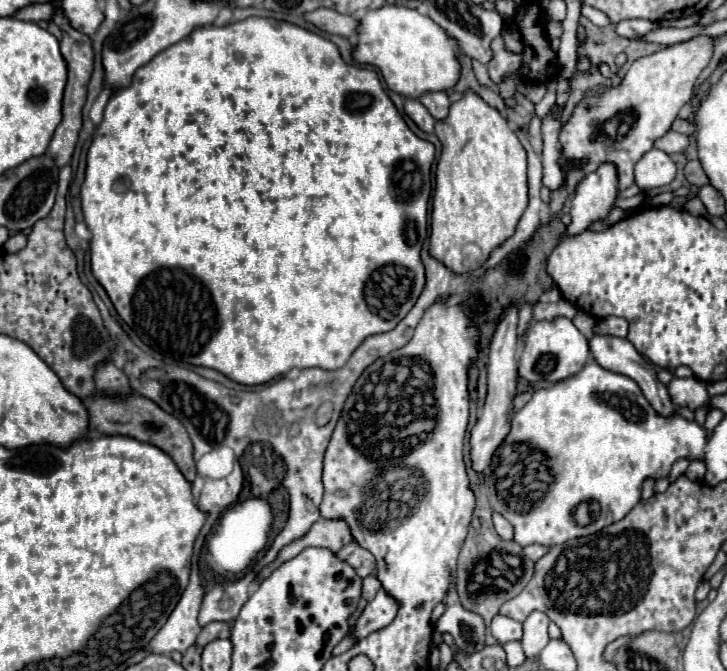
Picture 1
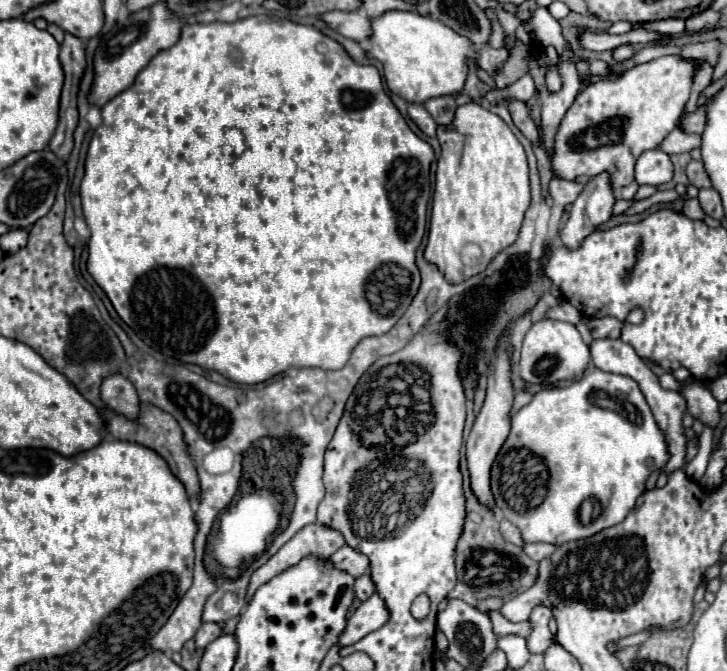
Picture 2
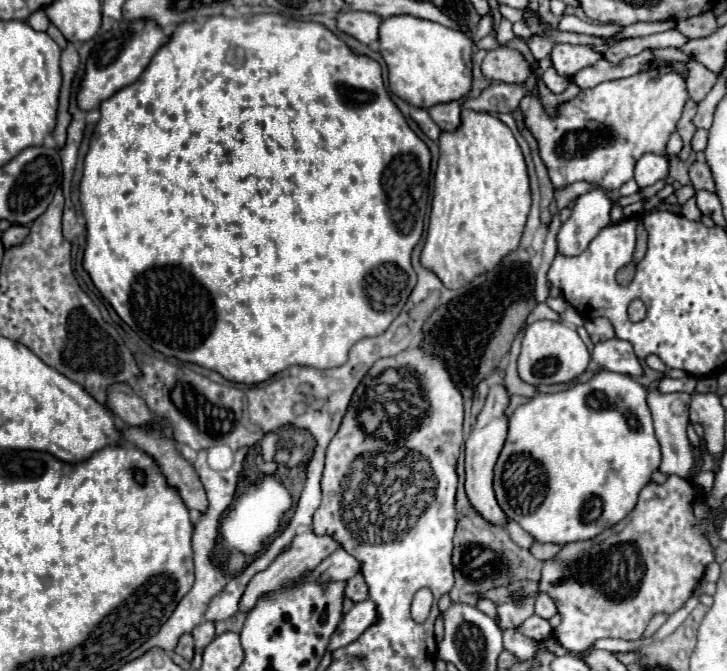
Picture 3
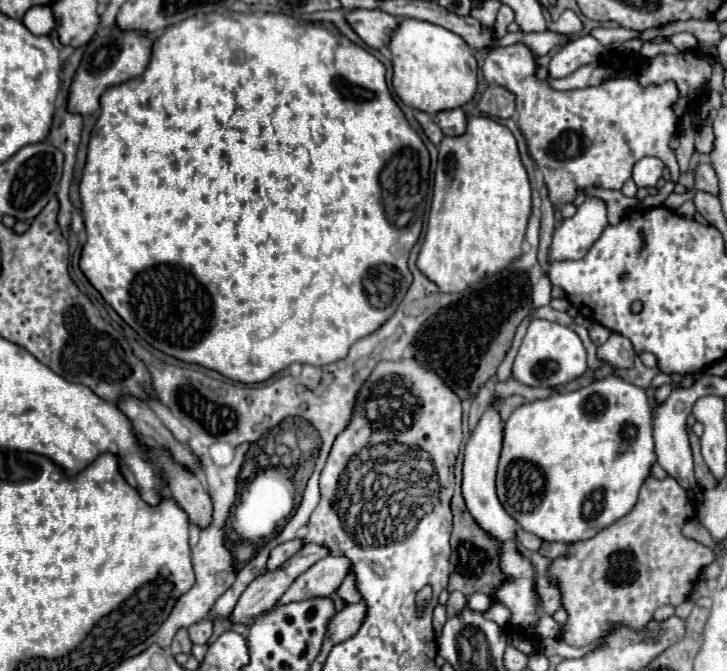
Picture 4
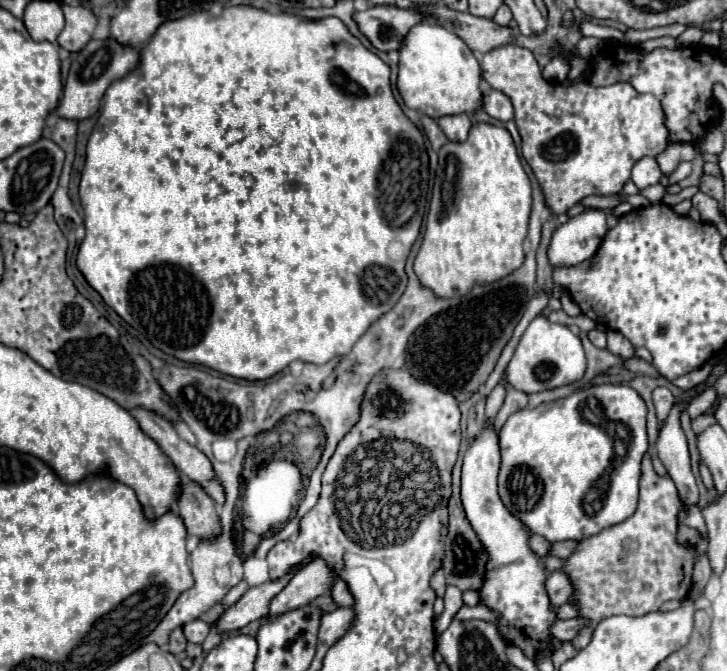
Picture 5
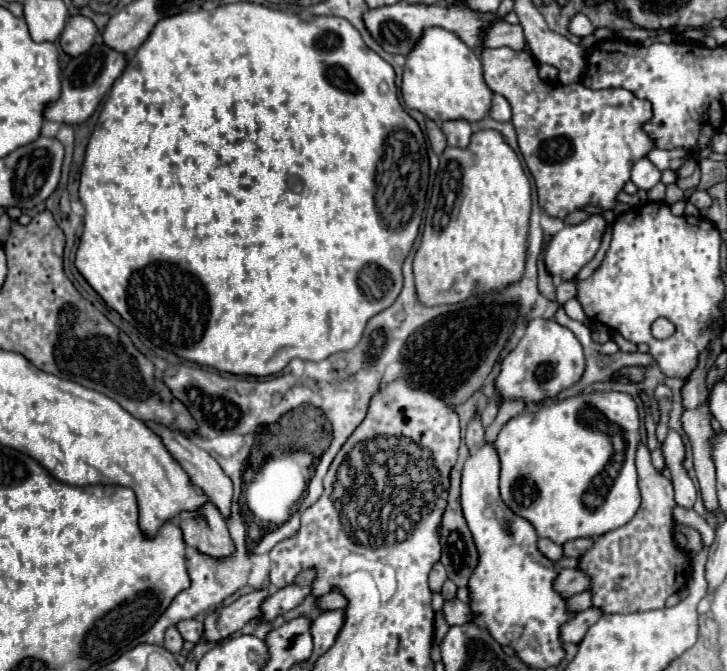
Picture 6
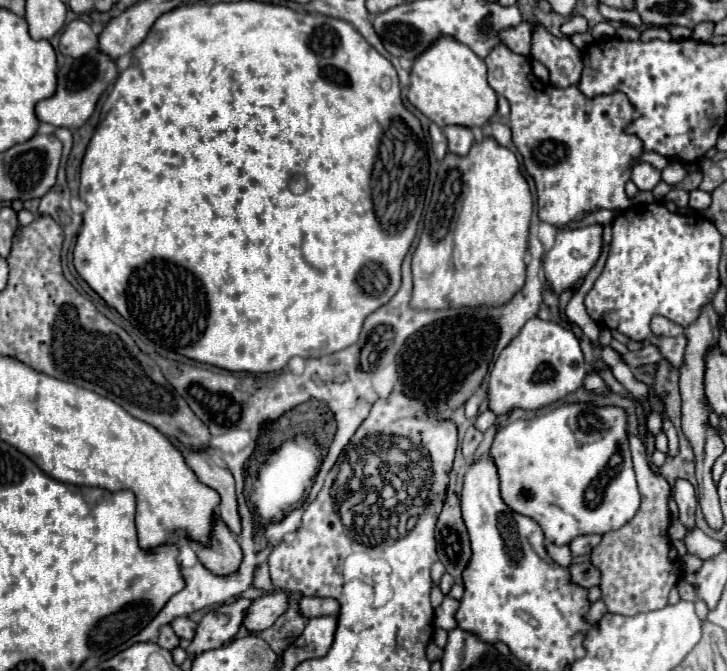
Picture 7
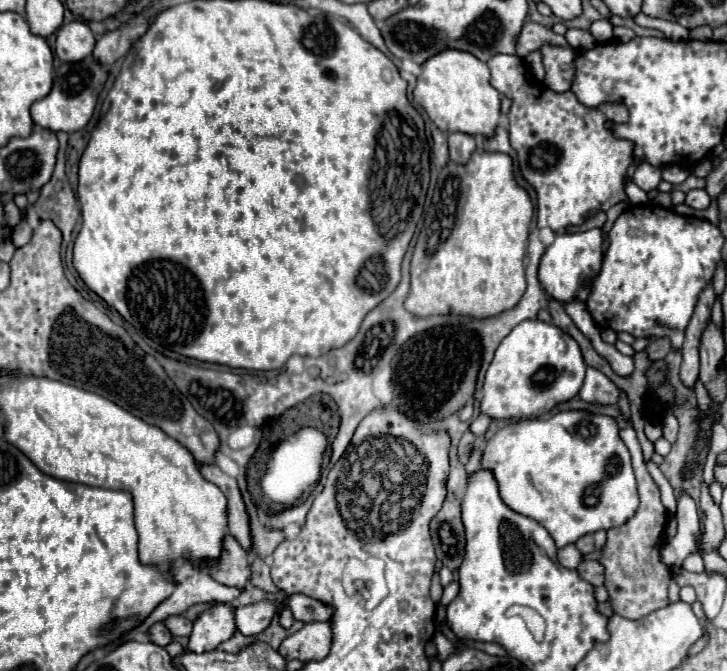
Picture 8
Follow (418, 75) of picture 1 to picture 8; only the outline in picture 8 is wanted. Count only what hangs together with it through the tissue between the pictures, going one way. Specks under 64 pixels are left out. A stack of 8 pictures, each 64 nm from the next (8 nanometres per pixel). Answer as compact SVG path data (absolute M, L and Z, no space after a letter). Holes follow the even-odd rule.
M440 52L428 64L422 64L422 74L414 90L414 100L424 106L430 120L442 132L462 132L470 136L492 138L500 122L500 92L490 84L490 70L484 62L468 52Z

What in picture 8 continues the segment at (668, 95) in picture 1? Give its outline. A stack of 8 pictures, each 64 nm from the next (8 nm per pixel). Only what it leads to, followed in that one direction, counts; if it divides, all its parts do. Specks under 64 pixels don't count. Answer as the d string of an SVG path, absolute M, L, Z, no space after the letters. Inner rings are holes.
M494 56L488 60L488 68L492 72L492 86L500 94L512 98L512 108L508 112L510 144L518 154L522 178L538 194L538 228L562 232L626 200L624 178L632 164L632 144L616 140L604 128L608 120L628 120L628 110L624 106L606 104L592 110L584 108L570 90L556 94L542 82L528 82L532 76L526 62L518 56Z

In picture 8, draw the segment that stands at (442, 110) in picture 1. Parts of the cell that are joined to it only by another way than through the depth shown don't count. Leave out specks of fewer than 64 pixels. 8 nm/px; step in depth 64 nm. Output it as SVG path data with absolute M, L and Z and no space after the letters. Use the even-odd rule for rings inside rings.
M448 134L448 144L450 144L450 162L454 164L466 164L474 152L474 138L468 134Z

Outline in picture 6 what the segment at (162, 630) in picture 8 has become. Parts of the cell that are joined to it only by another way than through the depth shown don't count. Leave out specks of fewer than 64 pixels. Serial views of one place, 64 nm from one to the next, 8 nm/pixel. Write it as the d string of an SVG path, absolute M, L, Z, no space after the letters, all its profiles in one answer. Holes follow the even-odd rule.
M176 626L168 628L164 634L164 648L170 650L172 654L178 654L178 652L182 652L182 644L184 644L184 640L182 640L180 632L176 630Z

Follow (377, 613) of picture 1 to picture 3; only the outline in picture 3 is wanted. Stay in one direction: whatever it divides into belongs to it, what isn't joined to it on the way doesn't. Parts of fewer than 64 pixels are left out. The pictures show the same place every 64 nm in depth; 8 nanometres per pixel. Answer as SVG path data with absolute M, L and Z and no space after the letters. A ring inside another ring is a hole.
M364 600L354 604L340 620L336 632L332 634L330 642L328 642L328 652L334 652L336 648L342 648L346 644L350 644L352 640L356 640L364 628L368 628L370 624L376 622L376 606L372 604L372 600Z

